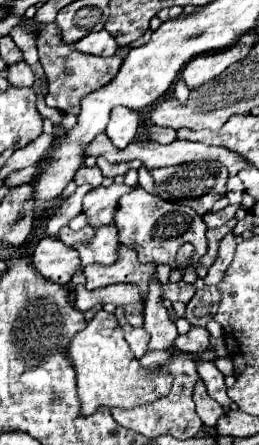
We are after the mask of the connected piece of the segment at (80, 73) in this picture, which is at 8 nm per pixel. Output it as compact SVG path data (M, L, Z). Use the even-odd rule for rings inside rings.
M56 23L48 25L38 25L38 35L36 35L36 47L40 55L40 63L44 67L44 73L48 77L48 95L46 95L46 105L58 109L60 113L80 113L80 101L88 93L104 87L108 81L112 81L122 65L120 55L112 57L94 57L76 51L72 45L66 45L60 41L60 29L56 29Z

